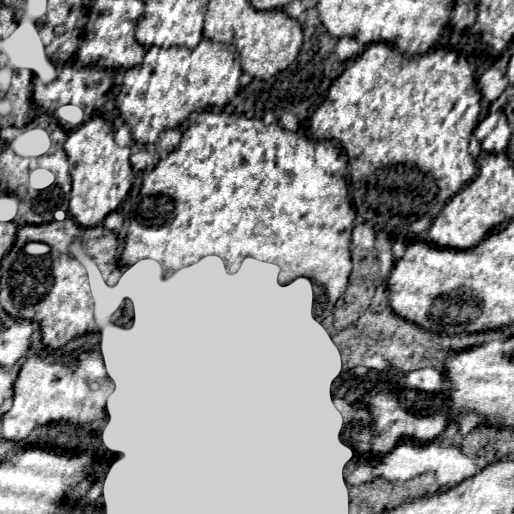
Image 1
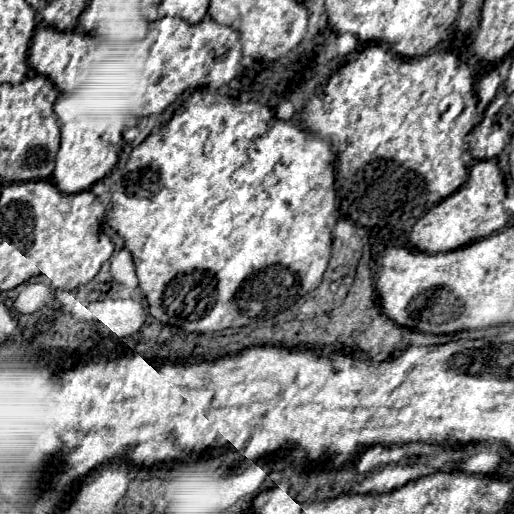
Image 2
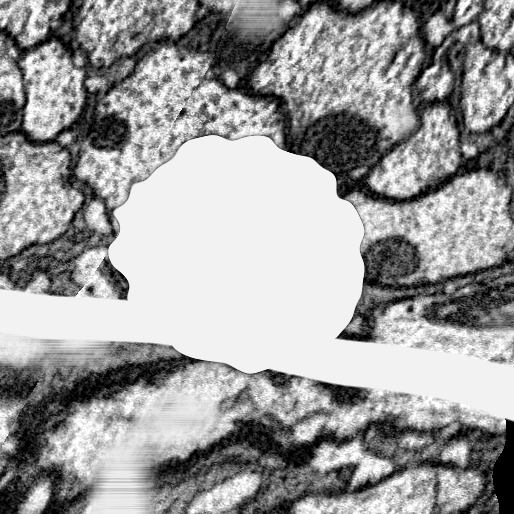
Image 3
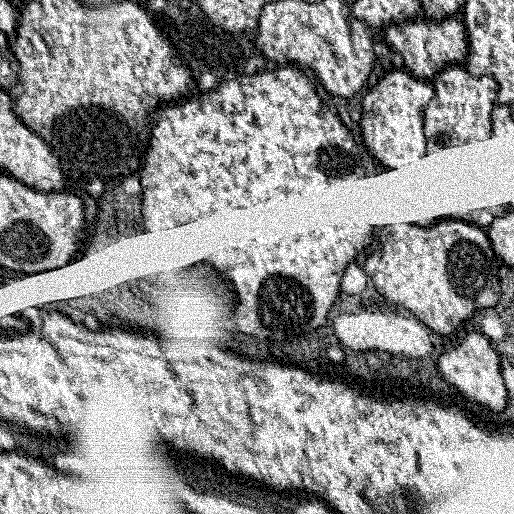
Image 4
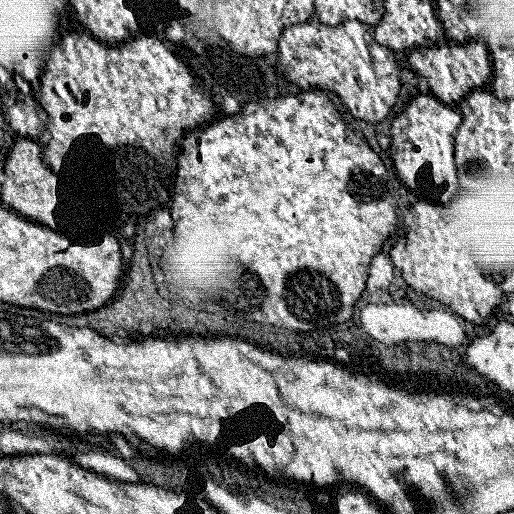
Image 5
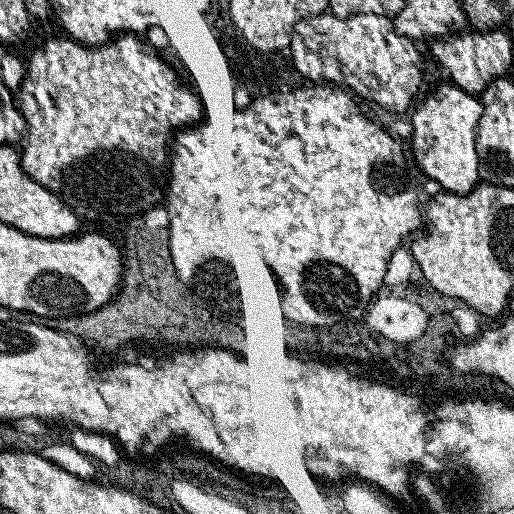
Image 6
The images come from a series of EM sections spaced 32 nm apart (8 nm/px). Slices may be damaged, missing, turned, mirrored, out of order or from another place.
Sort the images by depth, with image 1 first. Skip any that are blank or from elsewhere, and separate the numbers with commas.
1, 3, 6, 2, 5, 4

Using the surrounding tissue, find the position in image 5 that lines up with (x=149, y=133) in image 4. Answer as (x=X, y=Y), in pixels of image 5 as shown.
(x=176, y=164)

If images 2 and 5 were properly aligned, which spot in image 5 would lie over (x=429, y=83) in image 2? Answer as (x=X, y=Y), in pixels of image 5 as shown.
(x=89, y=65)

